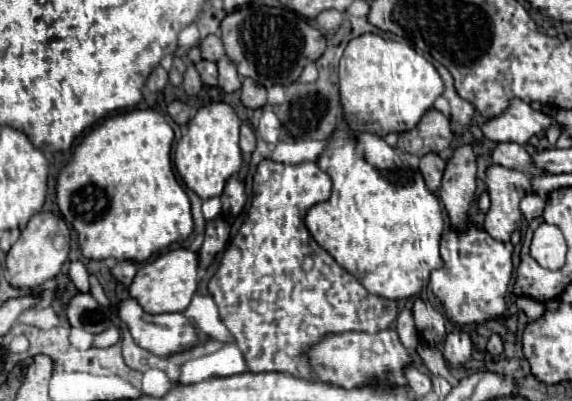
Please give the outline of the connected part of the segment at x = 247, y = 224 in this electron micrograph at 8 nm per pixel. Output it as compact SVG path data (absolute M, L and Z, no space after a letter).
M263 160L259 162L257 166L257 172L253 176L253 200L251 200L251 208L247 212L247 218L243 222L243 226L239 228L237 236L229 242L223 258L221 258L221 264L215 272L215 276L209 280L209 292L211 296L215 298L217 302L217 308L219 308L219 316L221 320L225 322L225 326L231 330L231 334L235 336L237 340L237 346L241 348L245 360L247 360L247 366L251 372L269 372L269 370L277 370L277 372L289 372L293 376L299 376L299 378L313 378L311 374L311 368L307 366L307 358L303 356L303 352L315 344L317 340L321 340L325 334L329 332L349 332L349 330L361 330L361 332L367 332L367 334L377 334L385 328L389 328L395 318L397 318L397 302L395 300L387 300L387 298L381 298L381 296L375 296L371 292L367 292L357 280L355 276L351 276L345 268L341 268L325 250L319 248L319 244L313 240L313 236L309 234L307 226L305 226L305 214L311 206L319 204L319 202L325 202L327 198L331 196L331 178L315 164L315 162L303 162L303 164L279 164L279 162L273 162L273 160Z

